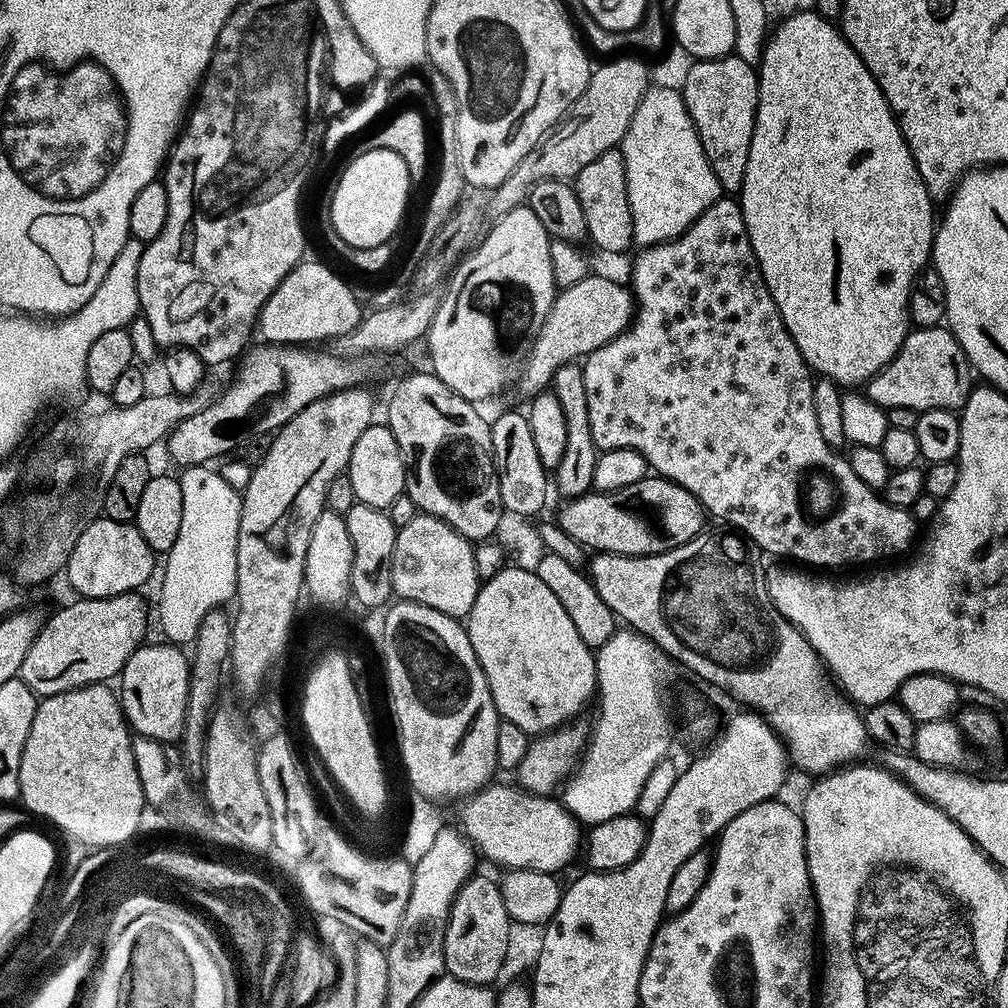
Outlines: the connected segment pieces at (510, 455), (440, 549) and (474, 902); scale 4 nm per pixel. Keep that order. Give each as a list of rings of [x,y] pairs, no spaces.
[[[523,411],[504,412],[491,421],[492,445],[496,459],[496,473],[500,487],[500,502],[505,512],[513,512],[527,518],[544,508],[550,492],[550,476],[538,462],[538,449],[534,447],[534,434],[530,434],[530,422]]]
[[[416,514],[409,524],[401,523],[396,533],[394,558],[392,559],[392,590],[401,601],[409,600],[422,606],[430,606],[434,610],[442,610],[442,614],[463,621],[474,606],[474,598],[478,594],[482,579],[475,569],[475,547],[473,541],[458,534],[446,522],[433,516]]]
[[[473,874],[458,890],[444,935],[444,971],[467,984],[495,985],[506,957],[510,931],[508,911],[500,897],[500,885],[488,876]]]

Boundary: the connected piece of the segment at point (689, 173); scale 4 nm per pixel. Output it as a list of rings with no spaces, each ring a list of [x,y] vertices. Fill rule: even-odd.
[[[649,87],[638,102],[638,110],[634,110],[634,118],[622,141],[622,151],[626,162],[626,182],[632,211],[632,238],[637,245],[663,244],[665,240],[681,236],[715,200],[721,199],[720,183],[718,178],[714,178],[714,170],[710,170],[710,162],[706,162],[702,142],[679,91]]]

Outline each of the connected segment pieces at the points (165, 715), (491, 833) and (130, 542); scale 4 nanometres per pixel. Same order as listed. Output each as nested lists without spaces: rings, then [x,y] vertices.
[[[145,642],[130,654],[118,677],[118,699],[133,733],[161,742],[176,742],[184,734],[190,660],[177,645],[159,643]]]
[[[497,782],[489,783],[487,786],[480,789],[478,792],[473,792],[471,796],[467,797],[459,805],[460,808],[460,824],[462,827],[463,835],[467,836],[472,841],[477,853],[481,857],[484,856],[488,860],[493,860],[496,864],[501,864],[501,869],[511,870],[514,868],[529,868],[530,870],[538,870],[539,872],[550,872],[553,874],[559,873],[559,868],[564,868],[572,860],[572,855],[579,853],[582,848],[582,828],[578,823],[575,816],[564,807],[563,803],[559,799],[553,798],[548,794],[533,794],[531,792],[525,792],[523,788],[519,786],[513,786],[511,788],[508,784],[496,784]]]
[[[99,518],[86,526],[85,532],[78,538],[77,544],[69,556],[66,573],[68,572],[68,580],[72,583],[72,588],[76,591],[76,594],[90,600],[101,600],[107,596],[117,596],[123,592],[143,589],[142,586],[151,578],[152,571],[155,568],[157,571],[158,560],[156,564],[155,559],[157,560],[157,557],[146,542],[146,538],[142,538],[142,534],[136,529],[135,523],[123,524],[117,520]]]

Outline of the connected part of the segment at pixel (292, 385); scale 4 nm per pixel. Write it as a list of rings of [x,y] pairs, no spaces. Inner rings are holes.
[[[265,343],[263,347],[252,346],[243,353],[239,361],[241,380],[233,379],[204,410],[186,418],[169,432],[166,445],[168,444],[168,452],[172,455],[174,463],[180,464],[179,466],[204,466],[209,462],[219,461],[230,454],[227,452],[236,448],[238,450],[250,439],[256,438],[252,436],[279,431],[279,428],[294,414],[300,413],[310,402],[320,400],[329,392],[341,392],[346,388],[359,388],[367,385],[369,383],[367,380],[376,372],[375,366],[370,362],[371,359],[338,356],[332,350],[307,352],[310,350],[304,346],[285,346],[277,343]]]

